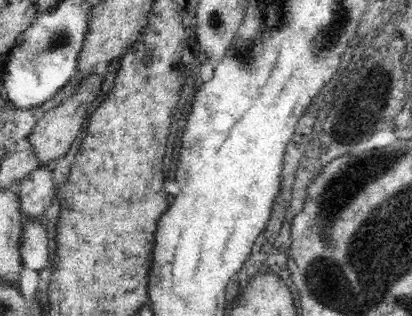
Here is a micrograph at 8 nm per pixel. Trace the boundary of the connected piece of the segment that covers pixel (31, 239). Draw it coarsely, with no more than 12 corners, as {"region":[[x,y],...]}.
{"region":[[25,219],[21,262],[39,272],[50,259],[43,219]]}

